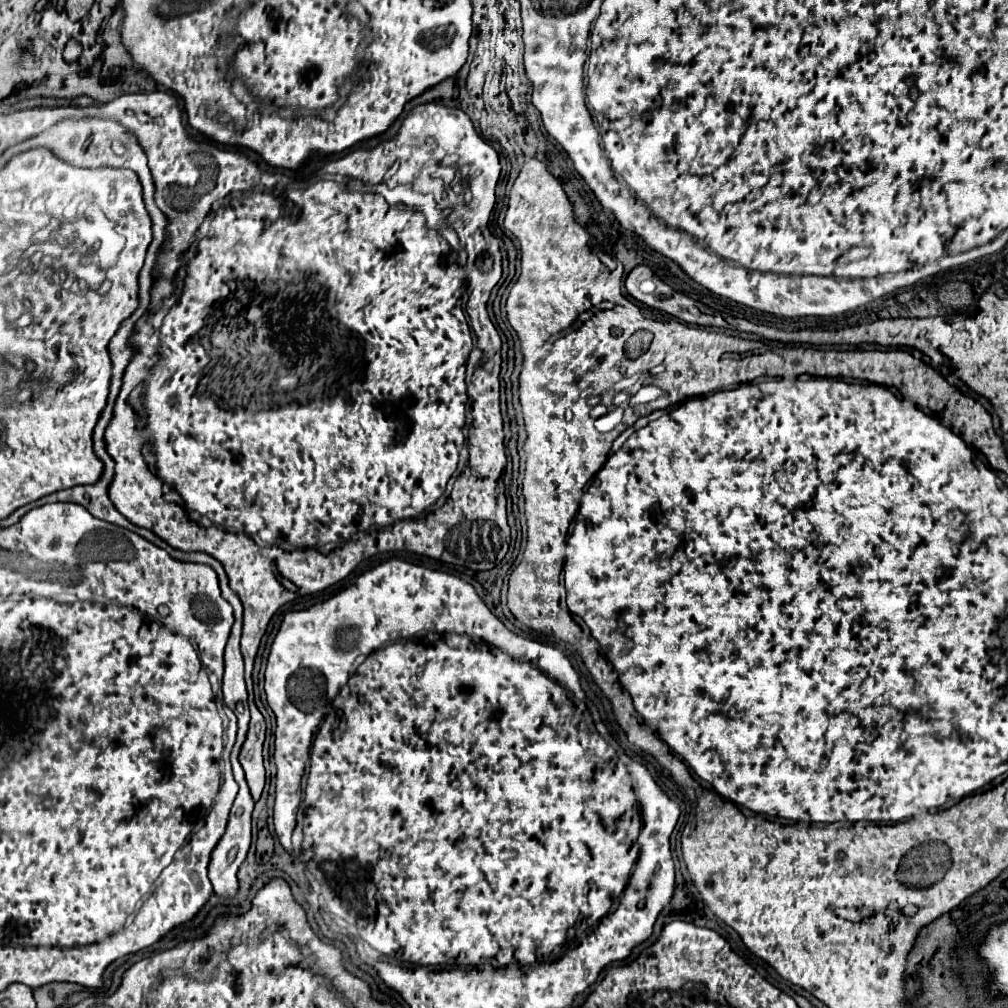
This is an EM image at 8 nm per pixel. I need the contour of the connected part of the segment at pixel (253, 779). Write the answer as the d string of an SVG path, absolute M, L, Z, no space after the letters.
M249 727L249 737L241 747L241 765L247 775L247 783L251 789L253 801L261 797L265 785L265 767L263 767L263 733L265 727Z

